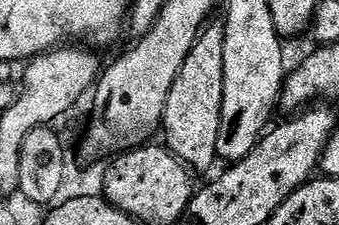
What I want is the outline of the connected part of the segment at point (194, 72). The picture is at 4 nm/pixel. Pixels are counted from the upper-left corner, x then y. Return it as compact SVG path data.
M210 24L198 35L194 47L188 52L172 90L168 92L168 100L164 108L161 129L166 130L165 145L180 161L195 171L206 170L213 162L219 161L216 152L216 136L220 132L220 116L222 115L222 100L224 96L224 32L222 26Z

